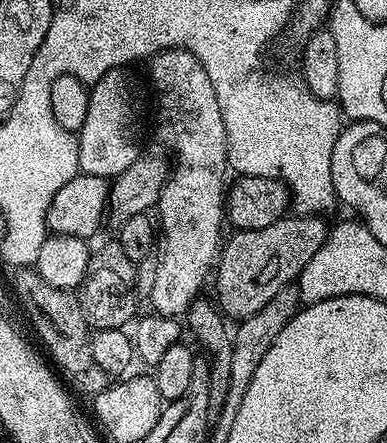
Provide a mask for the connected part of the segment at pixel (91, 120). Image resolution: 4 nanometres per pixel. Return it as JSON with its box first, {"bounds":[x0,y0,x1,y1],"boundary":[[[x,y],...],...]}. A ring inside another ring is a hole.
{"bounds":[76,69,143,177],"boundary":[[[122,69],[108,71],[89,90],[88,111],[84,123],[76,133],[78,139],[78,168],[97,177],[118,177],[136,159],[143,156],[142,125],[138,122],[138,105],[130,90],[130,81]]]}

